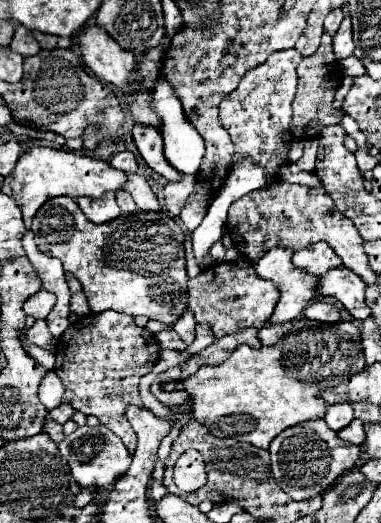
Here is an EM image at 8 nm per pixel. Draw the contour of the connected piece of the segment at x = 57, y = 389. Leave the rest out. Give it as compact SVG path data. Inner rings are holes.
M48 372L40 384L40 400L46 406L46 410L58 408L58 404L62 404L62 394L64 394L64 384L54 372Z

